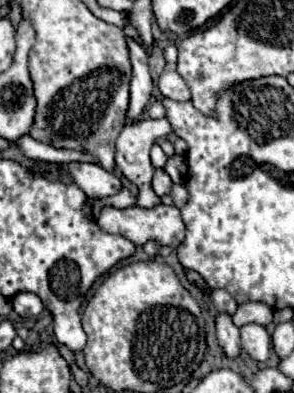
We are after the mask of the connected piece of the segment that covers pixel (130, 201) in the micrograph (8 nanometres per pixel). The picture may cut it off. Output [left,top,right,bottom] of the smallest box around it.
[103,189,135,209]

